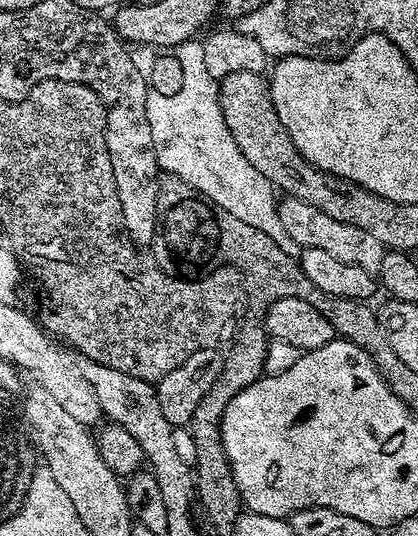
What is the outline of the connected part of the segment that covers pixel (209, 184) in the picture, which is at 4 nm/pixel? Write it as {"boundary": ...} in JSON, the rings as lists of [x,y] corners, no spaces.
{"boundary":[[[197,39],[184,41],[182,45],[176,46],[175,56],[183,67],[183,87],[179,87],[175,95],[151,95],[147,99],[147,123],[151,123],[151,143],[155,147],[158,170],[164,171],[170,177],[183,179],[183,183],[190,185],[213,205],[223,207],[223,211],[235,215],[235,219],[243,219],[243,223],[250,227],[259,227],[259,231],[263,231],[263,235],[269,236],[270,239],[275,239],[275,243],[279,243],[279,247],[287,251],[287,255],[300,258],[301,246],[295,243],[295,239],[291,239],[291,235],[287,235],[283,219],[279,219],[279,197],[273,184],[263,175],[259,175],[259,171],[255,171],[255,167],[251,167],[247,159],[243,159],[243,151],[235,147],[235,139],[231,139],[231,131],[227,131],[223,107],[219,103],[219,81],[208,74],[207,63],[203,63],[202,42]]]}

